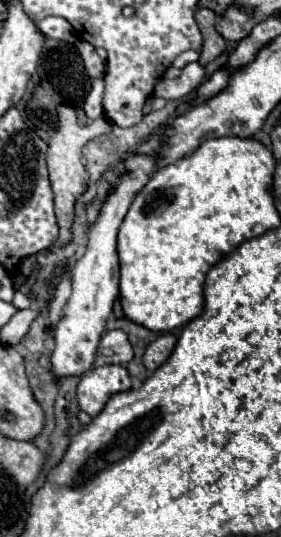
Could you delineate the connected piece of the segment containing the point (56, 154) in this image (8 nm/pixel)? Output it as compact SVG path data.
M58 104L56 112L58 112L58 128L48 142L46 162L48 162L48 172L50 172L50 186L54 190L54 212L56 212L58 226L60 226L60 236L58 236L56 244L62 246L62 244L70 242L70 226L72 226L72 220L74 220L74 202L86 190L86 182L88 182L88 174L86 174L86 168L82 164L82 148L94 136L110 132L112 124L106 116L100 116L90 126L80 128L78 122L76 122L76 114L70 106Z

